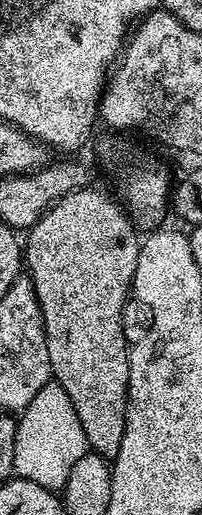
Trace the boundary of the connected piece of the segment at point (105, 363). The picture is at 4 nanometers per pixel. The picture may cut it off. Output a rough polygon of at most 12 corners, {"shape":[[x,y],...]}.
{"shape":[[95,186],[25,236],[49,366],[87,447],[125,438],[141,236]]}

